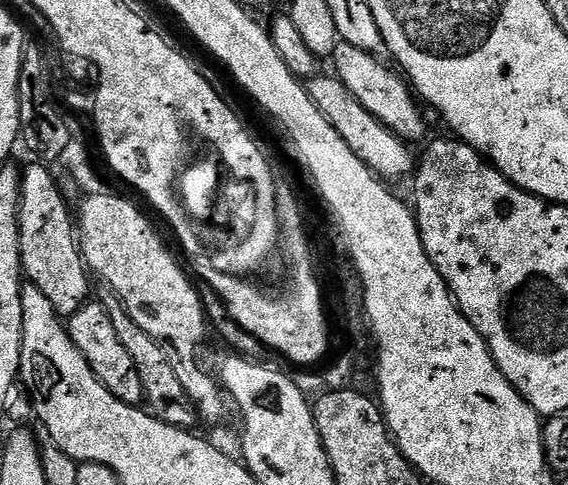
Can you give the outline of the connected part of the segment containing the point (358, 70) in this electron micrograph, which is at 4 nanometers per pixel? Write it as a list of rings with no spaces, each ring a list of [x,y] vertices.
[[[339,41],[334,49],[332,61],[334,61],[333,73],[342,81],[344,88],[348,88],[348,92],[352,92],[352,96],[356,96],[356,100],[360,100],[360,104],[364,104],[364,108],[368,108],[368,112],[372,112],[372,116],[376,116],[376,120],[383,122],[397,138],[407,144],[415,144],[414,142],[420,141],[425,136],[426,122],[418,111],[419,103],[411,87],[401,77],[398,79],[382,63],[381,57],[364,52],[360,48],[352,48],[352,44],[347,42]]]

